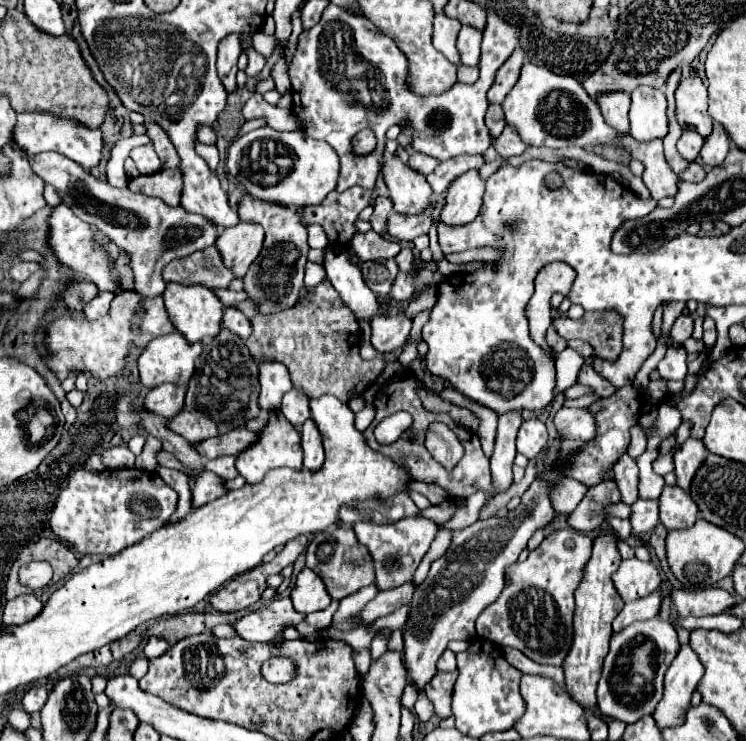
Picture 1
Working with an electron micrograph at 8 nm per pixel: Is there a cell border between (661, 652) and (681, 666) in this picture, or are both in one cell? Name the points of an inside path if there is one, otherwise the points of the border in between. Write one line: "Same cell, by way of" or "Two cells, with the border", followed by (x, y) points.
Two cells, with the border (653, 716), (658, 703), (663, 697), (663, 682), (667, 668), (676, 658), (681, 646)

